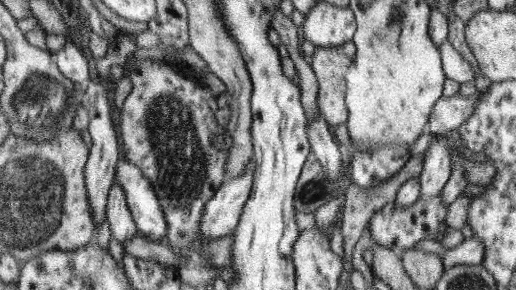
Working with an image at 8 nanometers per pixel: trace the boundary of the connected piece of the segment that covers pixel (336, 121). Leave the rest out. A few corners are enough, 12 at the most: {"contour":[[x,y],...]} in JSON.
{"contour":[[350,41],[316,46],[309,64],[317,106],[332,128],[349,121],[345,73]]}

